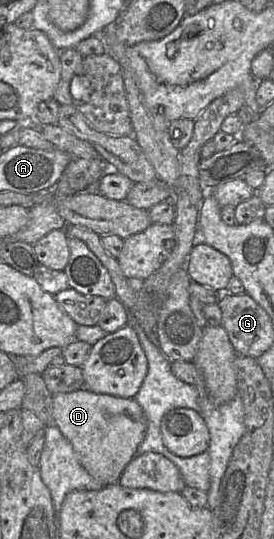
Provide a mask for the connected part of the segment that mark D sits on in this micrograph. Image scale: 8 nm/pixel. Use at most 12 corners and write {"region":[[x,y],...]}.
{"region":[[52,394],[53,424],[104,486],[146,436],[133,398]]}

